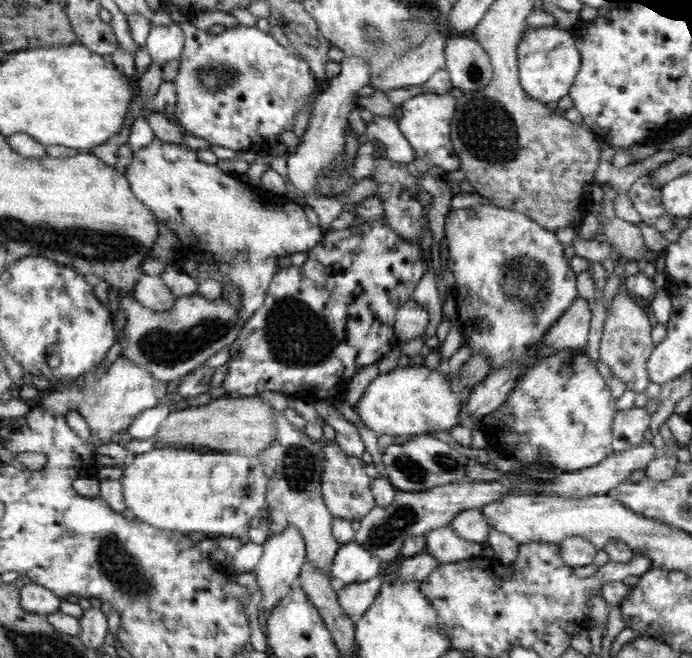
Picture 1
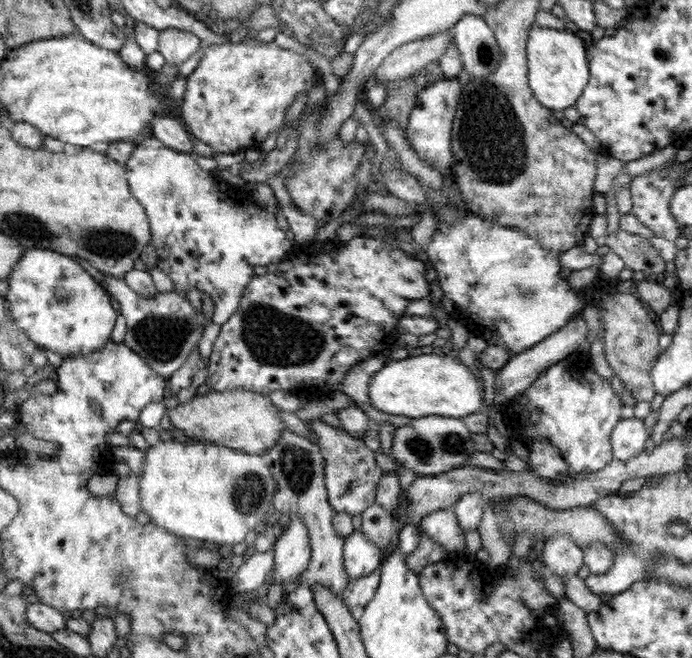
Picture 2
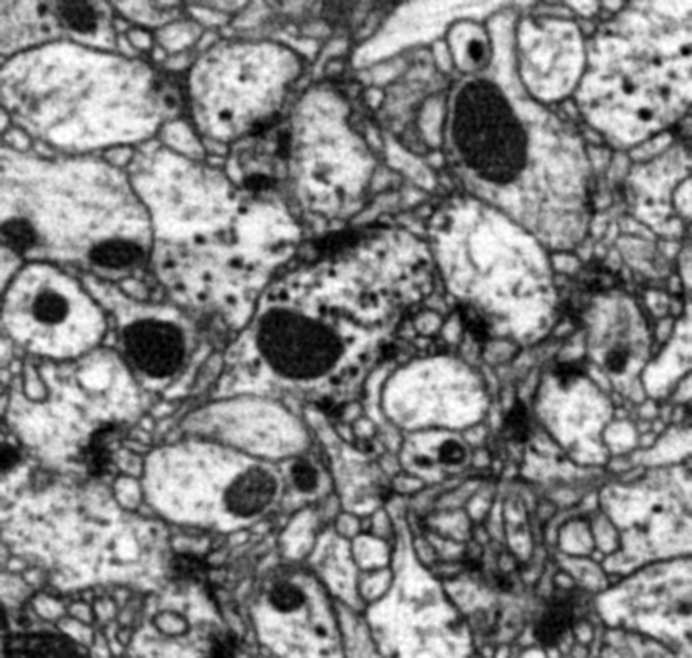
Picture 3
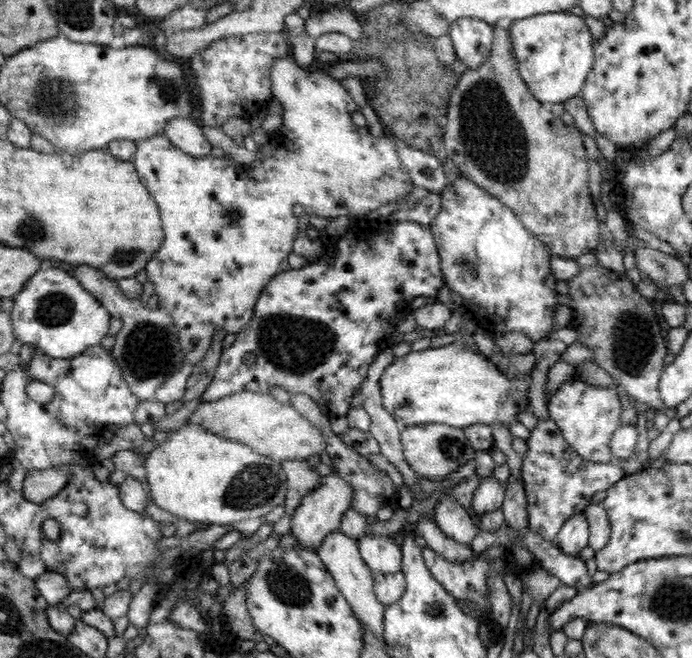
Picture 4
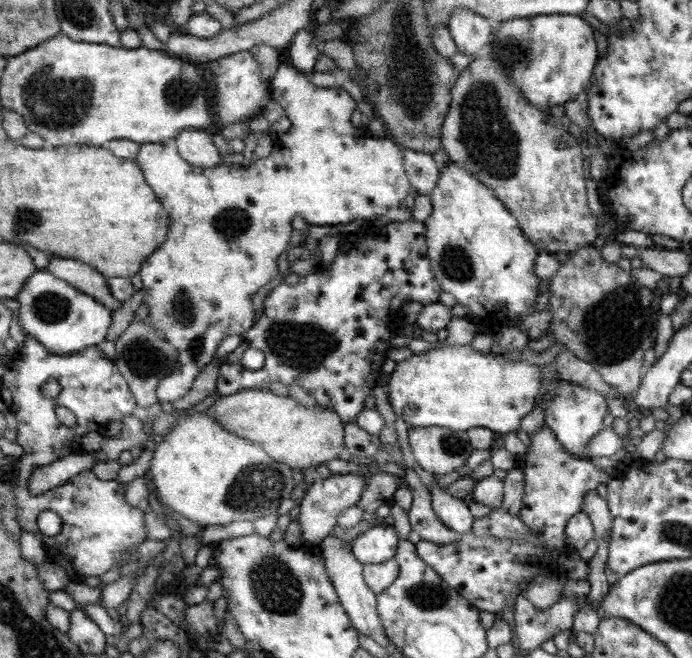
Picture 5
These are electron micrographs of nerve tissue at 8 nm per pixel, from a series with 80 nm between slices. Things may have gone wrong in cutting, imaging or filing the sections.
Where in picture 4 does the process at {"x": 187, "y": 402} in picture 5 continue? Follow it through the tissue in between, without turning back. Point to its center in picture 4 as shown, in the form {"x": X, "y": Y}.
{"x": 200, "y": 379}

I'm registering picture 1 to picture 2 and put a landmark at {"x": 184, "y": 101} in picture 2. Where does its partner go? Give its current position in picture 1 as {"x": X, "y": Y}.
{"x": 180, "y": 94}

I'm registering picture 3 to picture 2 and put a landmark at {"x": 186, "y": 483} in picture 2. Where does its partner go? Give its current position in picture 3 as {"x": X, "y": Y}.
{"x": 183, "y": 482}

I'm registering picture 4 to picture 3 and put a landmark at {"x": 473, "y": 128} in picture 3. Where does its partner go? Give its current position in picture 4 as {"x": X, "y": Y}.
{"x": 477, "y": 129}

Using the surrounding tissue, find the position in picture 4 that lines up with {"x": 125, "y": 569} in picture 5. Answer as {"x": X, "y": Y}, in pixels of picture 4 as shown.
{"x": 131, "y": 572}

